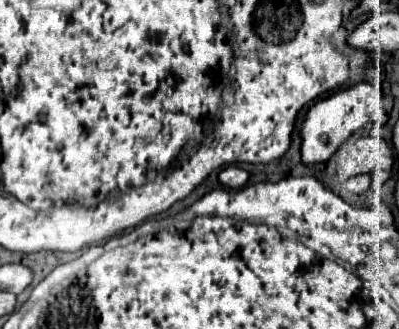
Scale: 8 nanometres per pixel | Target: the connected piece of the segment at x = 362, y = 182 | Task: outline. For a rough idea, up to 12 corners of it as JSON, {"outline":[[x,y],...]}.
{"outline":[[359,175],[345,181],[353,193],[365,193],[373,187],[371,175]]}

